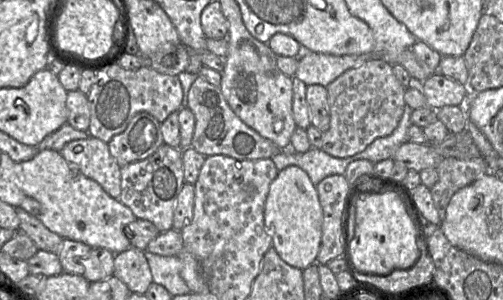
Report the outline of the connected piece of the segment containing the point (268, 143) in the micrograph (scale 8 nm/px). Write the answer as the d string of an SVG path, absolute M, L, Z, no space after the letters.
M197 77L188 93L187 107L195 116L195 129L191 147L204 156L226 155L238 160L272 158L282 150L271 140L262 137L247 126L231 109L220 86Z

